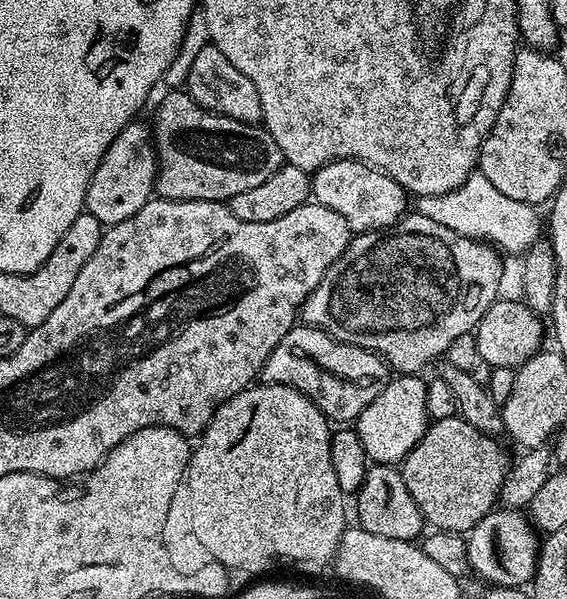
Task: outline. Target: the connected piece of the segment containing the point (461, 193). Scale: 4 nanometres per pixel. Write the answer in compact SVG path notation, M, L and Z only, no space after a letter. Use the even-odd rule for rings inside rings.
M482 177L467 179L458 189L441 195L421 195L415 200L415 210L421 215L429 215L434 221L454 229L458 233L468 235L472 239L481 240L501 252L517 251L523 253L538 238L537 232L532 232L532 224L541 224L538 216L532 216L534 211L531 203L516 203L514 197L500 195L498 189L490 185Z

